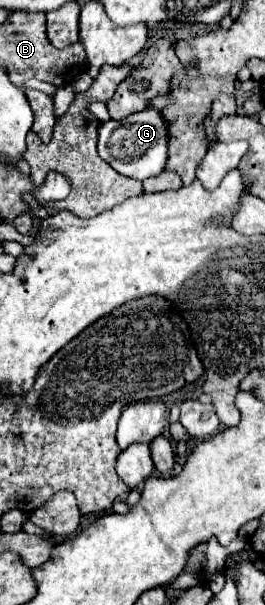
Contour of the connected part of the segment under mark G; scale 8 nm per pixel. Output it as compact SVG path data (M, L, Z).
M147 107L141 113L133 113L129 117L125 117L123 121L115 121L109 119L105 123L99 125L99 155L103 161L107 161L117 173L137 179L137 181L145 181L149 177L159 175L165 169L167 157L169 157L169 123L167 119L161 115L161 109L155 107Z

